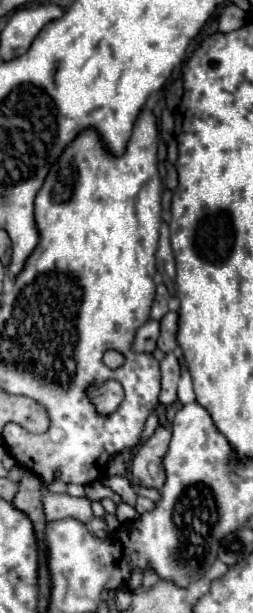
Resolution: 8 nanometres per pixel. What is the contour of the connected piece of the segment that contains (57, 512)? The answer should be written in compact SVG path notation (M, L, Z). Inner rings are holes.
M44 492L42 502L44 502L44 512L46 512L48 522L62 520L62 518L74 518L82 524L88 524L94 518L88 498L74 498L70 494Z

